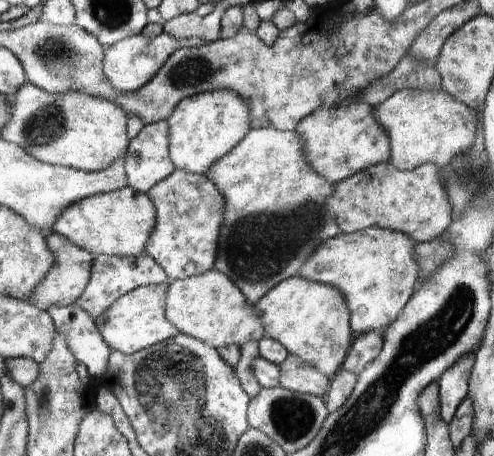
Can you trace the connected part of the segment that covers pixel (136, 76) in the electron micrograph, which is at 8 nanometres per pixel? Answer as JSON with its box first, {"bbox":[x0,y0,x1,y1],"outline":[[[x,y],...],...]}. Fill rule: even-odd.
{"bbox":[103,34,178,95],"outline":[[[142,34],[128,37],[103,51],[103,75],[118,92],[132,95],[136,91],[142,90],[160,73],[171,55],[174,55],[174,49],[178,50],[175,45],[173,37],[167,34],[154,38]]]}

